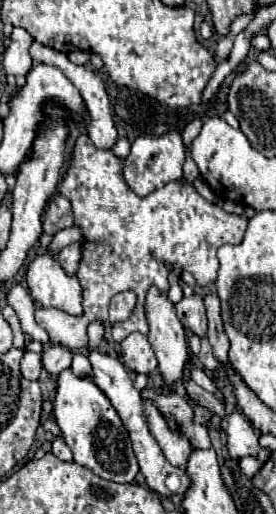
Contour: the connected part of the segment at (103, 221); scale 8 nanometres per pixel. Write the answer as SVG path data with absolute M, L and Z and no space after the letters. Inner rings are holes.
M80 135L76 141L72 167L68 169L66 179L58 187L58 193L64 195L66 199L70 199L76 225L82 229L82 233L86 237L82 261L80 261L80 269L78 269L78 279L80 279L82 289L84 289L84 303L82 303L84 315L72 317L60 309L38 307L36 309L36 323L48 331L52 343L70 347L72 351L88 347L88 337L86 337L88 323L92 323L94 319L100 319L102 323L106 323L108 321L108 305L110 305L112 297L118 293L124 293L124 291L136 293L138 299L136 299L136 307L134 307L131 316L124 322L112 325L113 339L116 342L121 342L134 331L147 335L148 323L146 315L144 315L144 307L142 307L144 299L146 299L146 287L154 285L161 292L167 292L170 287L168 277L172 269L176 275L180 275L186 269L194 275L198 285L202 285L202 287L210 285L212 281L216 281L218 267L220 267L218 257L216 257L218 247L224 243L240 243L244 239L244 231L246 231L248 221L244 217L226 213L222 207L206 201L204 197L198 195L198 191L192 185L182 185L180 181L172 181L172 183L156 189L148 197L136 197L128 189L128 185L124 183L122 169L124 169L124 161L116 159L112 151L96 149L92 145L92 141L88 139L88 135ZM164 263L170 263L172 269L166 269Z

